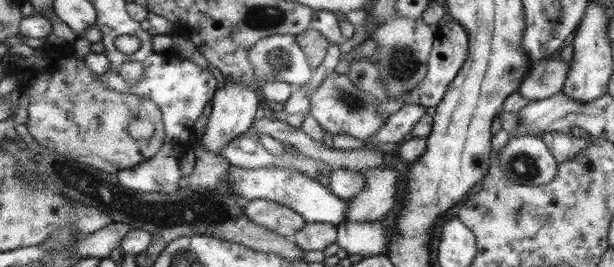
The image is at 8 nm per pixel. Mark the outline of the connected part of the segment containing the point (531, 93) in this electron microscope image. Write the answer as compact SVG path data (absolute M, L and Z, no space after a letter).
M554 54L550 58L534 62L528 70L528 78L521 81L518 93L527 100L544 99L562 90L570 64L564 64Z

